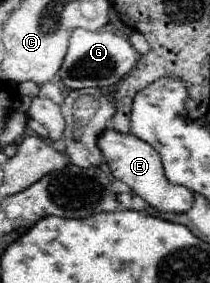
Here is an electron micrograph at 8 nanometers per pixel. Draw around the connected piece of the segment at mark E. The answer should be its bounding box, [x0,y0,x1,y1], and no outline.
[99,128,193,212]

